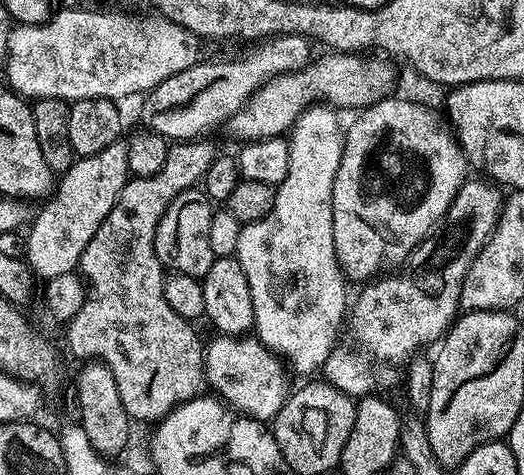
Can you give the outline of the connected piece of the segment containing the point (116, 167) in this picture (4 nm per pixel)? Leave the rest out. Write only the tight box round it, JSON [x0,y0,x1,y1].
[25,141,131,280]

